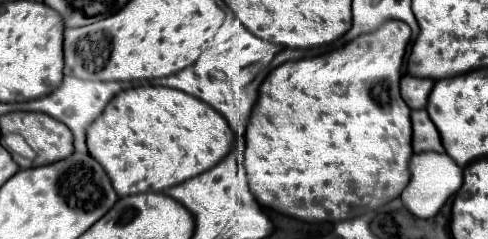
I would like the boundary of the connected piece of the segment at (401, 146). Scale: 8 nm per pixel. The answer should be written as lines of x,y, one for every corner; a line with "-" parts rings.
385,21
379,29
371,33
363,33
355,37
353,41
345,43
343,47
323,53
319,57
309,57
301,61
287,61
273,69
265,81
259,87
259,99
255,103
255,109
251,111
251,121
247,129
247,149
245,149
245,169
247,169
247,183
255,199
269,209
275,209
279,213
299,217
303,221
321,221
327,217
353,217
353,209
375,209
379,205
385,205
387,201
399,197
403,187
407,185
409,171
407,163
413,155
411,149
411,109
405,105
405,101
399,95
399,79
401,79
401,65
405,57
407,43
411,39
411,29
405,21

